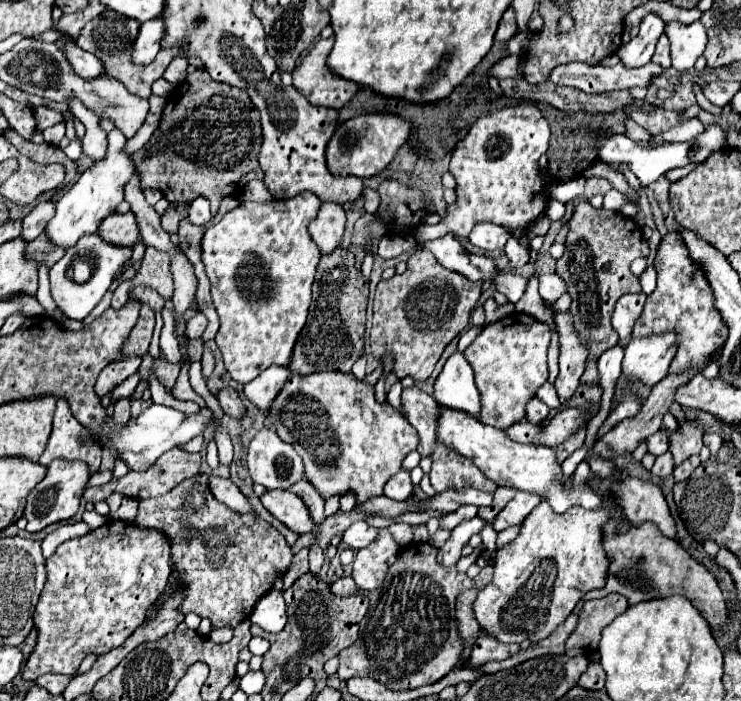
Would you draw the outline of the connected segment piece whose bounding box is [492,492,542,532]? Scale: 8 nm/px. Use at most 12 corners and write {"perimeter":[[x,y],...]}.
{"perimeter":[[516,492],[494,518],[494,530],[522,524],[540,504],[538,494]]}

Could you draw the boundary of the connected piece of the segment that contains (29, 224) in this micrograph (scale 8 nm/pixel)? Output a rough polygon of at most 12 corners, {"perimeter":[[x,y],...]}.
{"perimeter":[[54,198],[42,200],[24,218],[22,236],[30,242],[54,218]]}

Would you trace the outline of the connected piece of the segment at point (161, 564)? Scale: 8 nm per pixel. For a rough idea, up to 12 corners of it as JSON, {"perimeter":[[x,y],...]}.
{"perimeter":[[110,520],[46,560],[24,680],[142,624],[170,540]]}

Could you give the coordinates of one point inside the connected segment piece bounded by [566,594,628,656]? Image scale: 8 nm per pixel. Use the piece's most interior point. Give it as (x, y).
(595, 614)

